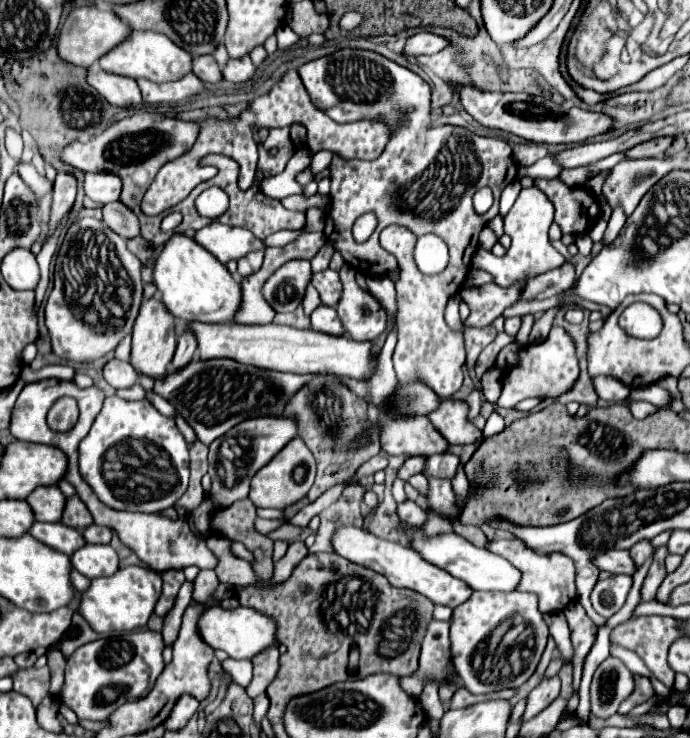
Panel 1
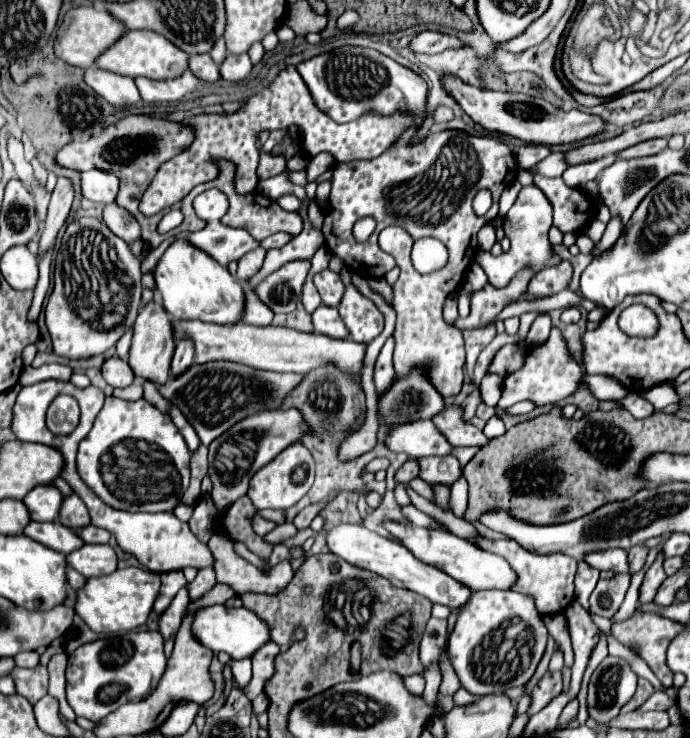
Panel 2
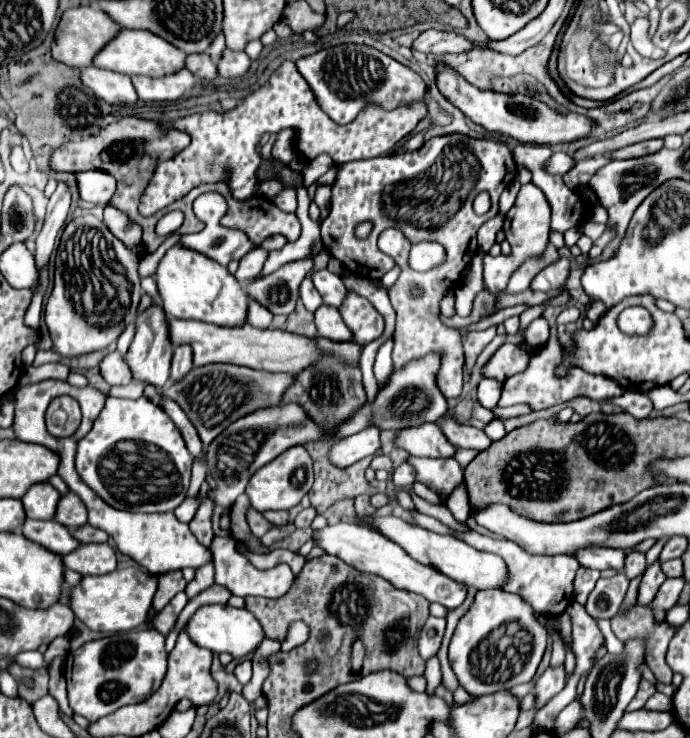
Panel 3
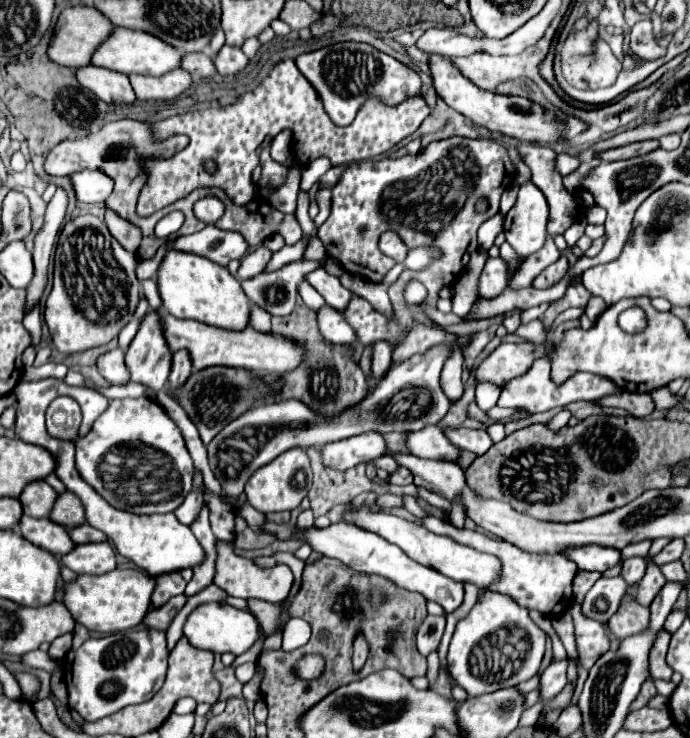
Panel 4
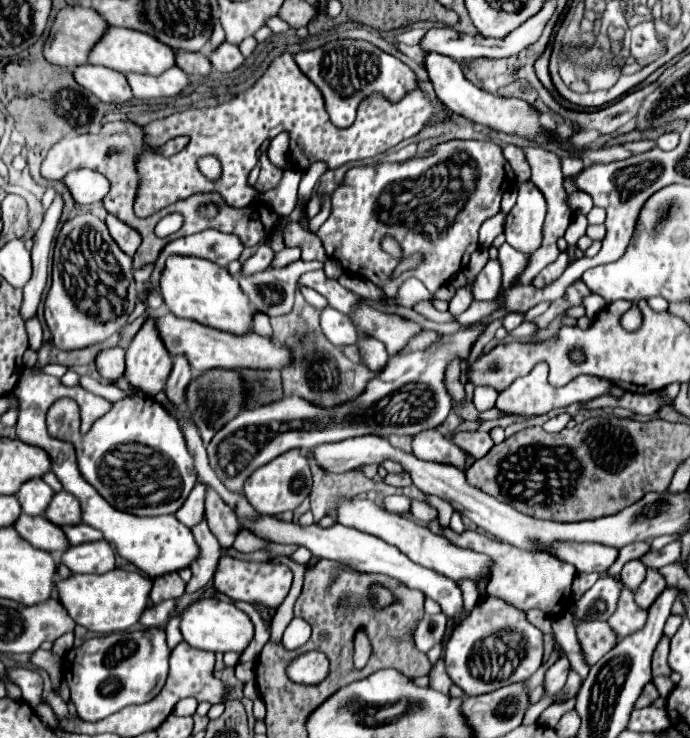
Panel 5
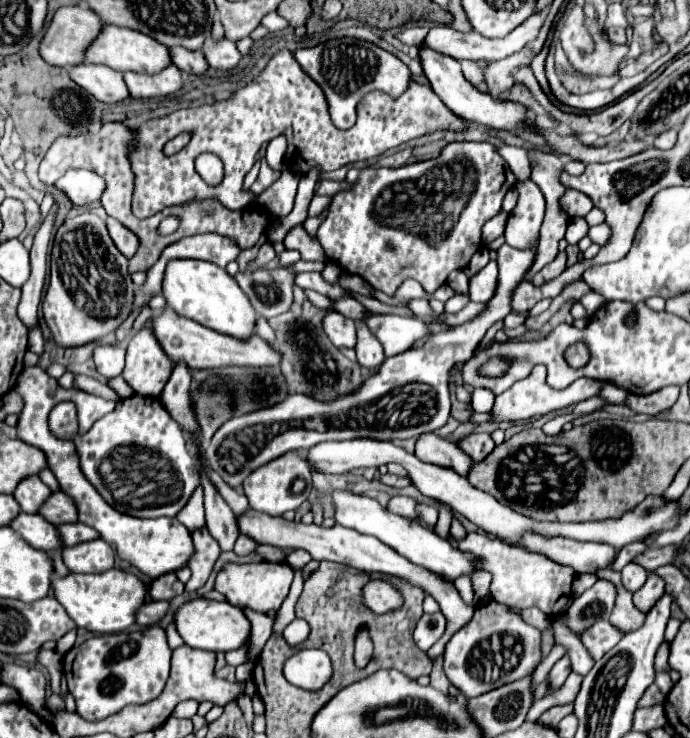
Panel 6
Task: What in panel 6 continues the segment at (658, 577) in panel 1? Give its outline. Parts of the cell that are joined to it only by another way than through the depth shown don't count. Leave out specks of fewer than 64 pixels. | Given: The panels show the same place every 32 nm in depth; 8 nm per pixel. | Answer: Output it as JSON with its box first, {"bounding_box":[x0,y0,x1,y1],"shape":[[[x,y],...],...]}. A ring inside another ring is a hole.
{"bounding_box":[634,572,664,614],"shape":[[[650,572],[646,584],[634,594],[634,604],[636,604],[636,608],[638,608],[640,612],[648,614],[650,608],[652,608],[662,596],[664,596],[664,582],[662,582],[654,572]]]}

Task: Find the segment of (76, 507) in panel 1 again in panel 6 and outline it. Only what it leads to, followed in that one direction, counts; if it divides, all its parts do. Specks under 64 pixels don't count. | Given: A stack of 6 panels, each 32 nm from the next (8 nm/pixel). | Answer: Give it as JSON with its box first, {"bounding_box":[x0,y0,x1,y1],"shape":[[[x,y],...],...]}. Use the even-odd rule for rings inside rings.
{"bounding_box":[38,492,76,526],"shape":[[[52,492],[40,506],[38,514],[54,526],[64,522],[76,522],[76,504],[68,496],[62,496],[62,492]]]}

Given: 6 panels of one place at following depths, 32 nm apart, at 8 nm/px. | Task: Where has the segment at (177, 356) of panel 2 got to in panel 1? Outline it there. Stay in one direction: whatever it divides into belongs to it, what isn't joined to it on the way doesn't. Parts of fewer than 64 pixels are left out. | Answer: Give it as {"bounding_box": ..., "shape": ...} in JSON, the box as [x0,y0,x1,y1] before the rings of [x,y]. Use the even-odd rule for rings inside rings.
{"bounding_box":[170,332,196,372],"shape":[[[184,332],[184,336],[178,336],[178,346],[176,346],[176,354],[174,354],[170,370],[172,372],[182,370],[194,358],[194,352],[196,352],[196,340],[192,340],[188,332]]]}

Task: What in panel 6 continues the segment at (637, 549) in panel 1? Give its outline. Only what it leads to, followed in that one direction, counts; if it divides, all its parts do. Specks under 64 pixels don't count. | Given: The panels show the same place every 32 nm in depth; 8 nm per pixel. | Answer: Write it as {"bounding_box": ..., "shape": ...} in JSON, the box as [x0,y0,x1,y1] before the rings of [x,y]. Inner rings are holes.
{"bounding_box":[622,562,648,594],"shape":[[[630,562],[630,564],[626,564],[626,566],[622,568],[622,584],[624,584],[624,588],[626,588],[628,592],[632,592],[632,594],[644,586],[646,578],[648,578],[648,572],[646,572],[644,568],[640,568],[638,564],[632,564],[632,562]]]}

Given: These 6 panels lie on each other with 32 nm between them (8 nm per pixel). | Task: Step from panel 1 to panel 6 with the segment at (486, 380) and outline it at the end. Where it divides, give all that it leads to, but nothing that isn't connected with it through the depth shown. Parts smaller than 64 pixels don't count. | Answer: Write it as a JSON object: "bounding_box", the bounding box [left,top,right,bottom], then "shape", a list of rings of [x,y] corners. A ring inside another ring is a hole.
{"bounding_box":[472,388,496,412],"shape":[[[476,388],[476,390],[472,392],[472,408],[474,408],[474,412],[490,412],[494,398],[496,398],[496,396],[494,396],[490,390]]]}

